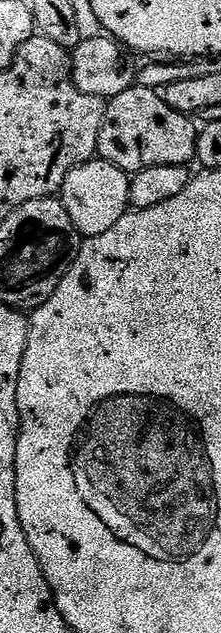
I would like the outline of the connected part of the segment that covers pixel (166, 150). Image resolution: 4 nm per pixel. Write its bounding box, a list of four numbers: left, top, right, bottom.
[98,87,198,175]

